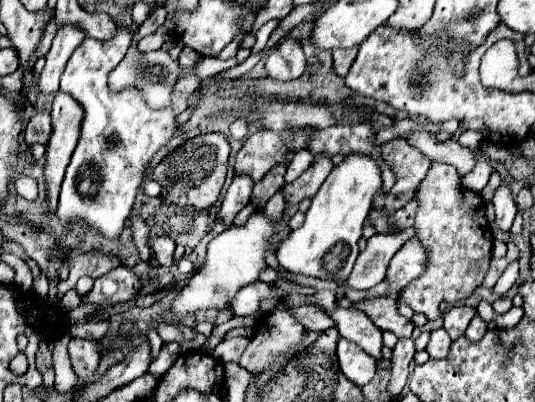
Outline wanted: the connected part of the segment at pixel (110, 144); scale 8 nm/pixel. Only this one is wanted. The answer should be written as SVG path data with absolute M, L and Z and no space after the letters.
M123 28L107 42L85 38L75 48L61 74L61 92L71 94L83 106L85 118L79 144L65 172L57 214L65 226L79 218L105 236L121 234L141 186L143 170L153 154L177 132L171 108L151 110L137 88L111 92L107 86L107 76L121 62L121 56L125 56L131 38L133 36Z

